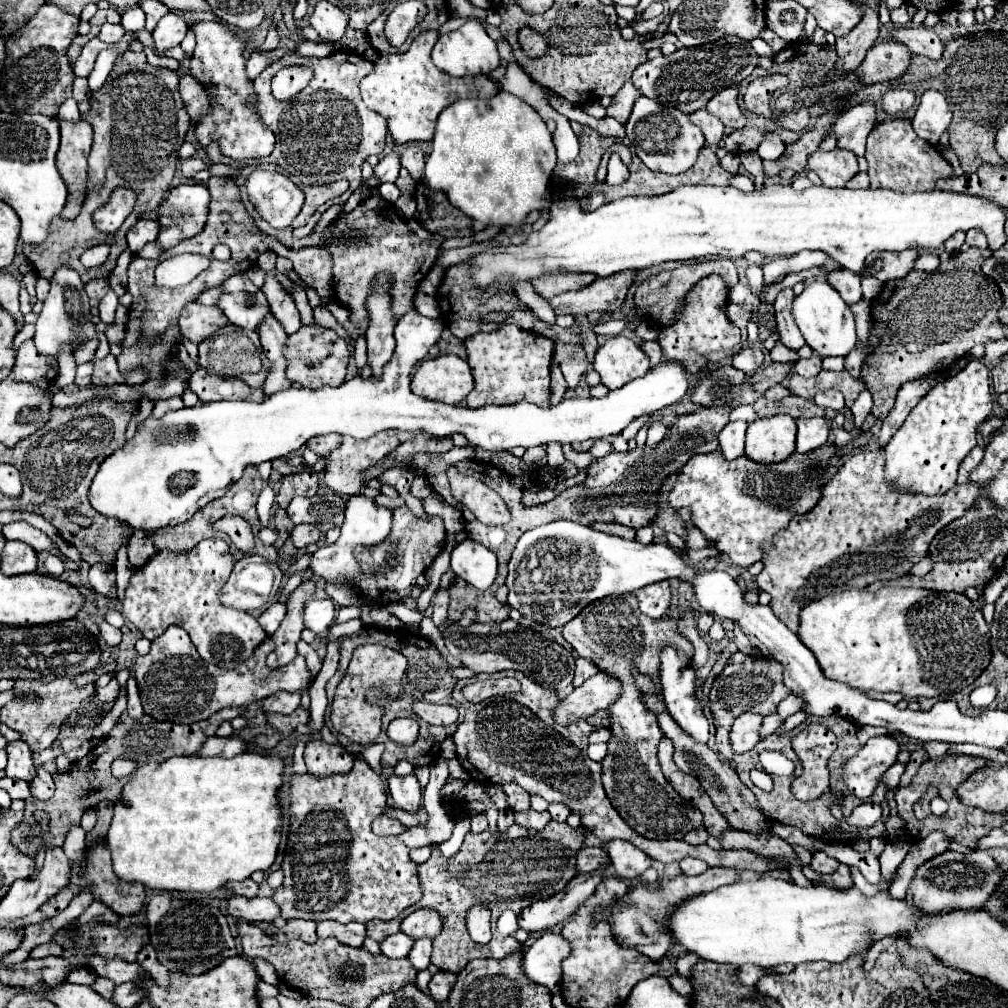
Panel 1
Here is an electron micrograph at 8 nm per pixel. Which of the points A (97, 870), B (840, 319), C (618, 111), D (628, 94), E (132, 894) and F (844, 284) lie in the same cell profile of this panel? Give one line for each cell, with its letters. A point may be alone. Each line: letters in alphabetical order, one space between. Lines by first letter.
A E
B
C D
F

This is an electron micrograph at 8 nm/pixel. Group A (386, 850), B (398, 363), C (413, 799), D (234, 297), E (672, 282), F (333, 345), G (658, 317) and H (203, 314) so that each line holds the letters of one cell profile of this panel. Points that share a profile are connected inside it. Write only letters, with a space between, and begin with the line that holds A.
A
B
C
D
E G
F
H

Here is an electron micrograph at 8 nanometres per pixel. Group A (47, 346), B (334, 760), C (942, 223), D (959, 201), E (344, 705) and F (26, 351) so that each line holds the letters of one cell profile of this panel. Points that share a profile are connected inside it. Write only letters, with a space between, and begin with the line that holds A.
A
B
C D
E
F

